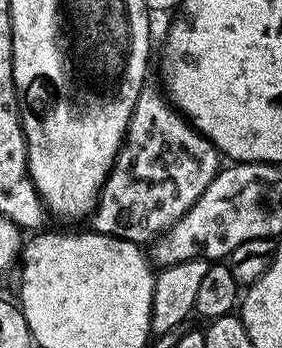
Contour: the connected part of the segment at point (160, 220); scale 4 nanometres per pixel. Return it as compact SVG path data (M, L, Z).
M145 84L138 96L136 111L128 125L124 146L120 150L112 171L100 189L100 199L91 215L91 229L99 234L112 234L122 240L139 244L152 244L164 237L174 223L182 220L186 212L210 188L210 180L222 169L222 155L205 134L195 130L187 118L168 101L159 85Z

